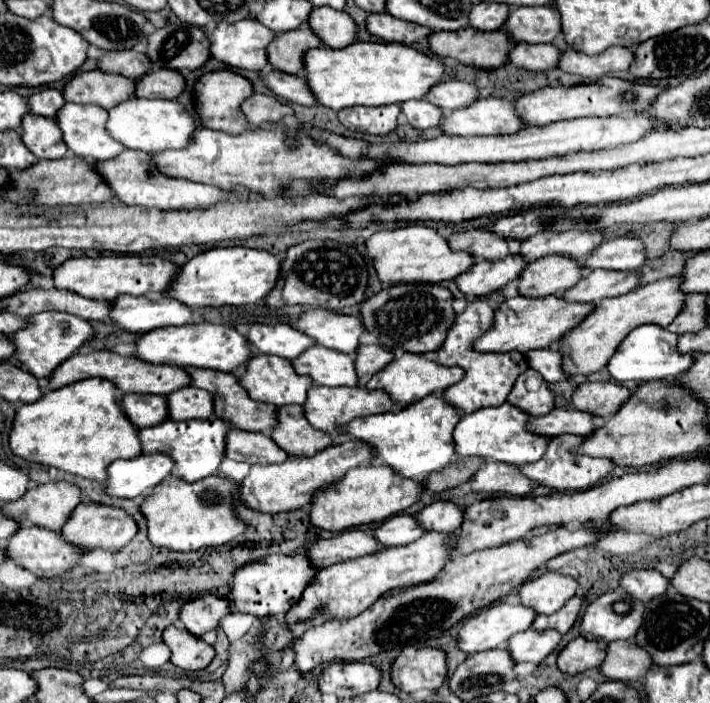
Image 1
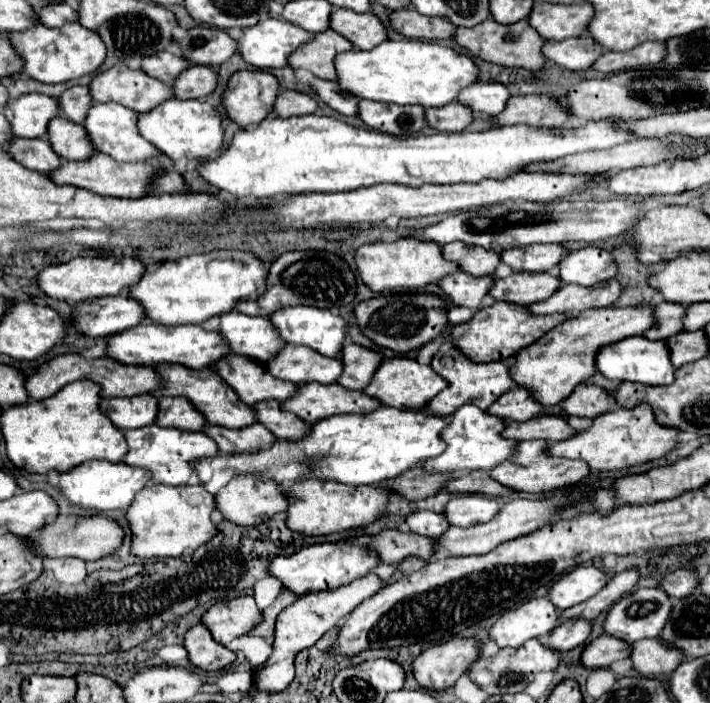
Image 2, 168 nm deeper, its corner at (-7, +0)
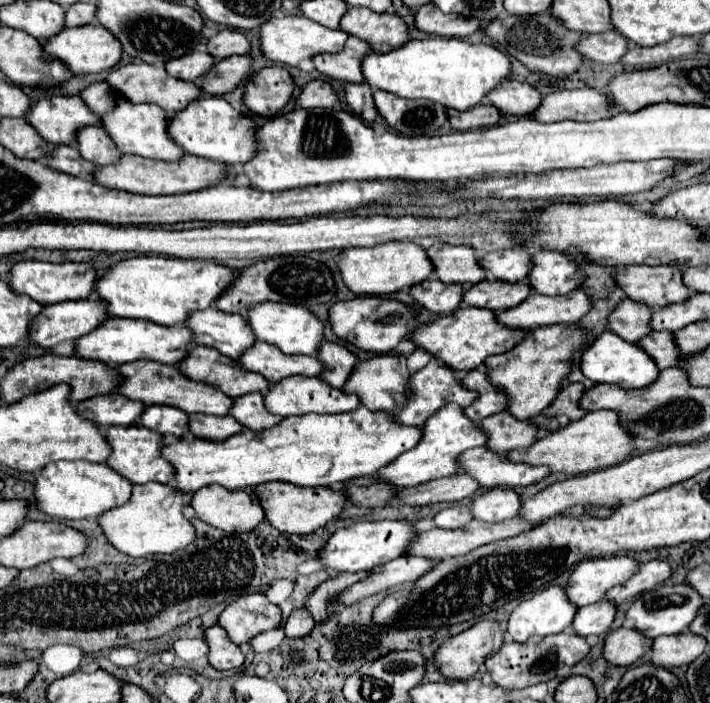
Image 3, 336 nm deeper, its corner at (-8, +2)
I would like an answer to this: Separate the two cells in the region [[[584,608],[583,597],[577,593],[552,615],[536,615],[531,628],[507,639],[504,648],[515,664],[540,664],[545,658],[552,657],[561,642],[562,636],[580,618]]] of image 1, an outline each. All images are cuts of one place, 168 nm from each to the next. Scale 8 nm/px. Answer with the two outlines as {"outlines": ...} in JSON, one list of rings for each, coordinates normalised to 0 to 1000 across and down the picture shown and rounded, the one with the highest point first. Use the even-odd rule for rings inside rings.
{"outlines":[[[[813,844],[808,849],[804,849],[790,866],[777,872],[777,875],[756,873],[751,881],[748,895],[754,895],[754,898],[779,896],[794,903],[814,886],[821,865],[821,849]]],[[[746,893],[714,909],[710,922],[725,945],[741,940],[745,945],[761,945],[768,936],[777,935],[775,929],[783,929],[792,905],[786,898],[754,898]]]]}

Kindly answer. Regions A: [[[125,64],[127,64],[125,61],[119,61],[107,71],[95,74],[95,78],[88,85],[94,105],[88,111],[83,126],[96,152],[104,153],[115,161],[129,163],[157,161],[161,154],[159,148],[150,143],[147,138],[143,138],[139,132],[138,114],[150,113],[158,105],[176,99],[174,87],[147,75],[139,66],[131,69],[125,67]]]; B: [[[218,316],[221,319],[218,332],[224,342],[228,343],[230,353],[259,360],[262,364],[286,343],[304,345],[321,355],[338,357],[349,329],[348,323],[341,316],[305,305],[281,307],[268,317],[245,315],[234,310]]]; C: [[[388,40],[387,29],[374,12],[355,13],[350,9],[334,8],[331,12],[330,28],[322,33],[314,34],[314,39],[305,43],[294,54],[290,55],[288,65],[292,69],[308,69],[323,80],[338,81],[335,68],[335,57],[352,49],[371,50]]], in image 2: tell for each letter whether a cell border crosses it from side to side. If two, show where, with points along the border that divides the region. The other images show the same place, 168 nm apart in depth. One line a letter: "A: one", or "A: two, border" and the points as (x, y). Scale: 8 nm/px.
A: two, border (94, 102), (118, 102), (134, 110), (137, 114)
B: two, border (268, 317), (267, 320), (271, 327), (284, 343)
C: two, border (329, 28), (348, 38), (354, 47)

